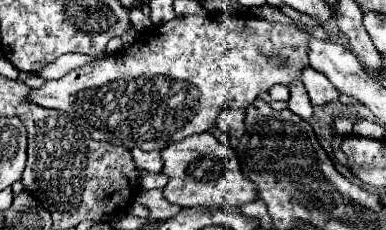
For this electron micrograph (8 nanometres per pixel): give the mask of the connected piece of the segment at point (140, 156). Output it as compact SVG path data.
M132 149L132 155L134 155L134 163L136 163L138 169L152 171L152 173L160 173L162 167L164 167L160 151L140 151L140 149Z

